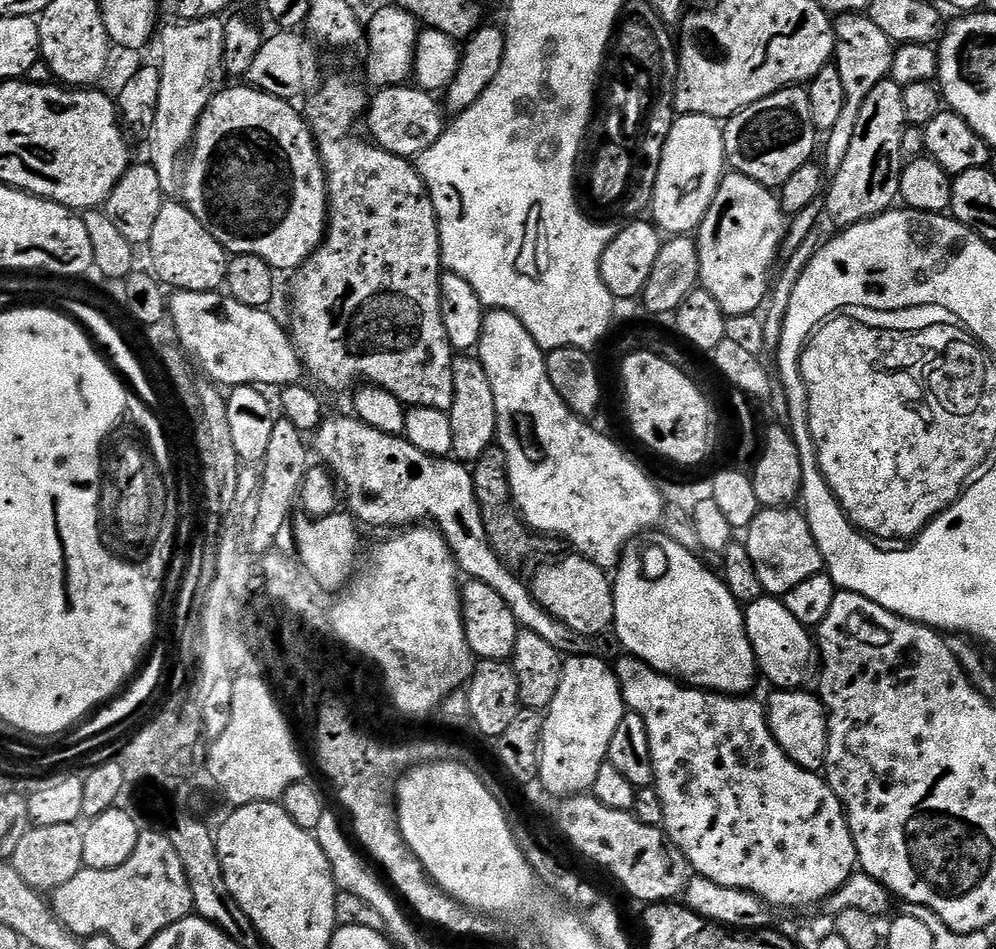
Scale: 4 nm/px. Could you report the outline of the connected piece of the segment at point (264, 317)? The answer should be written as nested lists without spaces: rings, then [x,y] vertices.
[[[178,292],[168,296],[167,319],[172,320],[172,328],[176,331],[179,347],[209,376],[216,386],[239,386],[251,384],[265,386],[273,384],[276,390],[283,390],[289,384],[299,384],[305,379],[304,363],[292,344],[291,335],[271,316],[271,311],[262,308],[242,306],[234,297],[219,292]]]

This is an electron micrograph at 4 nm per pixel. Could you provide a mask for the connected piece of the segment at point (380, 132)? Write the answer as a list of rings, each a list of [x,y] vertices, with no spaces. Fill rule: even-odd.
[[[389,86],[375,94],[368,105],[366,124],[368,120],[367,135],[379,148],[395,156],[415,158],[438,142],[446,127],[446,112],[433,93],[415,86]]]

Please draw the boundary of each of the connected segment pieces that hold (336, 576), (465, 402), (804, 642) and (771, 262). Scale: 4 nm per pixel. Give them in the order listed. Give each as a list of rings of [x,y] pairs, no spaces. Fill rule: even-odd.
[[[337,511],[330,516],[313,520],[305,515],[297,515],[292,522],[294,540],[298,550],[299,563],[307,574],[328,593],[339,593],[353,577],[353,570],[360,556],[359,523],[351,513]]]
[[[460,354],[453,359],[454,402],[448,411],[450,426],[454,430],[454,446],[452,456],[471,466],[488,448],[493,447],[496,440],[496,423],[498,410],[494,410],[494,390],[490,390],[490,378],[486,378],[486,370],[482,362],[472,354]]]
[[[767,594],[760,597],[753,604],[747,605],[744,612],[744,625],[748,631],[748,641],[756,655],[757,669],[766,679],[772,683],[777,689],[781,688],[799,688],[805,682],[804,675],[808,672],[812,660],[814,664],[814,640],[810,637],[809,629],[802,626],[802,622],[798,622],[798,618],[794,618],[794,614],[790,614],[790,610],[786,610],[783,599],[773,598]]]
[[[735,170],[729,171],[721,180],[718,194],[714,194],[714,202],[710,202],[710,210],[706,210],[706,218],[702,218],[694,236],[698,250],[699,287],[714,297],[714,302],[722,306],[725,316],[756,314],[765,307],[774,280],[774,269],[781,255],[780,244],[784,240],[785,231],[786,213],[780,207],[779,195],[773,189],[754,182],[754,178],[746,178]]]

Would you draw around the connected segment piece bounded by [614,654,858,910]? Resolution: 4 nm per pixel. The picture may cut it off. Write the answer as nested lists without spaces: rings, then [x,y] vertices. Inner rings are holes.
[[[624,654],[614,664],[614,671],[620,683],[620,692],[629,712],[637,712],[646,722],[646,734],[650,734],[650,758],[654,762],[655,790],[661,800],[664,815],[663,829],[669,840],[688,859],[688,867],[695,875],[710,878],[710,882],[718,882],[718,886],[730,886],[734,890],[753,892],[762,898],[773,909],[780,908],[808,908],[811,904],[819,905],[833,896],[857,871],[856,847],[854,838],[850,834],[848,815],[840,805],[840,799],[828,784],[823,775],[807,772],[802,766],[794,763],[778,746],[774,734],[768,729],[768,713],[765,705],[751,700],[751,695],[726,696],[718,692],[705,692],[703,688],[691,687],[673,677],[663,676],[655,672],[649,664],[637,660],[635,656]]]

